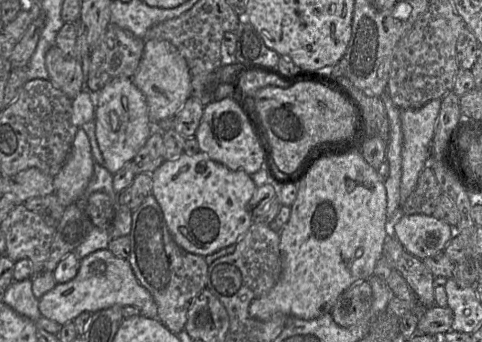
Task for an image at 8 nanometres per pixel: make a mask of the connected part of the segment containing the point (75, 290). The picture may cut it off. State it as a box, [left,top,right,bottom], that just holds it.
[38,248,157,326]

